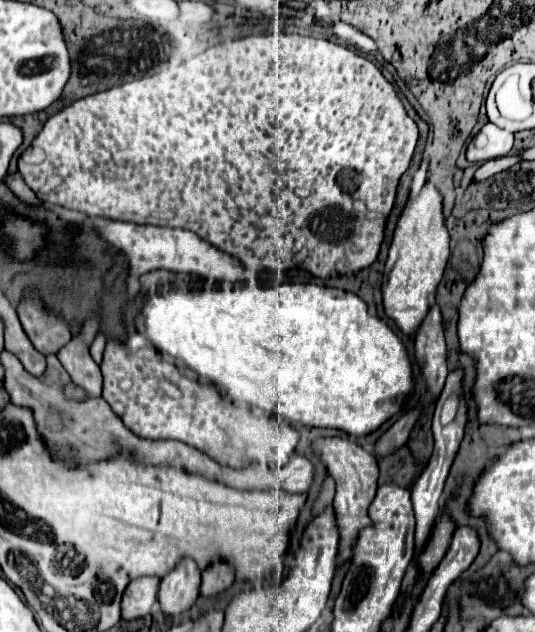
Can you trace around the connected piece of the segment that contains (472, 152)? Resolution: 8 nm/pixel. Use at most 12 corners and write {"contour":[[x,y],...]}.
{"contour":[[486,123],[466,147],[466,159],[504,157],[514,135]]}

